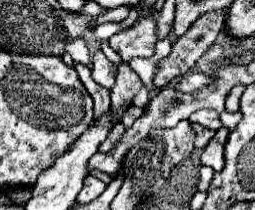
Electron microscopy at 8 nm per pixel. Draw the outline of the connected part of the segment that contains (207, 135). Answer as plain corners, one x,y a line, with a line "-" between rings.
193,123
192,128
196,133
196,148
206,148
206,144
212,140
216,133
214,130
204,128
198,123

